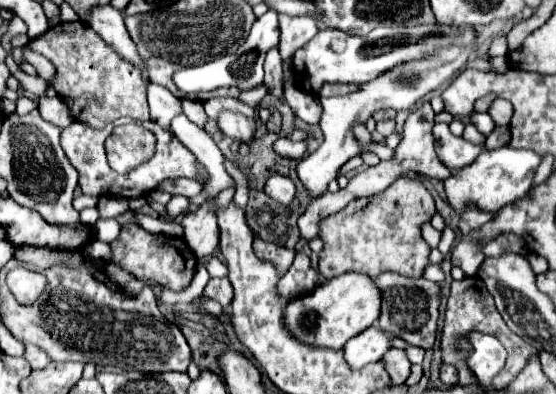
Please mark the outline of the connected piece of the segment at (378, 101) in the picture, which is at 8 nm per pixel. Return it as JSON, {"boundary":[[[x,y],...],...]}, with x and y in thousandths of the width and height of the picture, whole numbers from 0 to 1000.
{"boundary":[[[799,129],[795,140],[781,140],[781,150],[734,160],[730,170],[712,170],[709,180],[698,180],[694,190],[687,190],[687,201],[673,201],[673,211],[647,216],[644,236],[612,241],[612,246],[579,246],[576,256],[583,272],[583,292],[576,307],[576,327],[583,338],[583,363],[565,388],[540,404],[532,419],[532,439],[543,459],[543,470],[550,475],[554,500],[568,505],[568,500],[583,495],[590,485],[590,464],[608,449],[612,424],[626,404],[633,404],[637,393],[647,388],[640,358],[637,358],[637,338],[633,338],[637,312],[655,312],[676,277],[691,277],[691,272],[701,272],[712,282],[737,277],[759,246],[766,246],[770,236],[795,221],[817,180],[835,170],[842,135],[845,129]]]}

